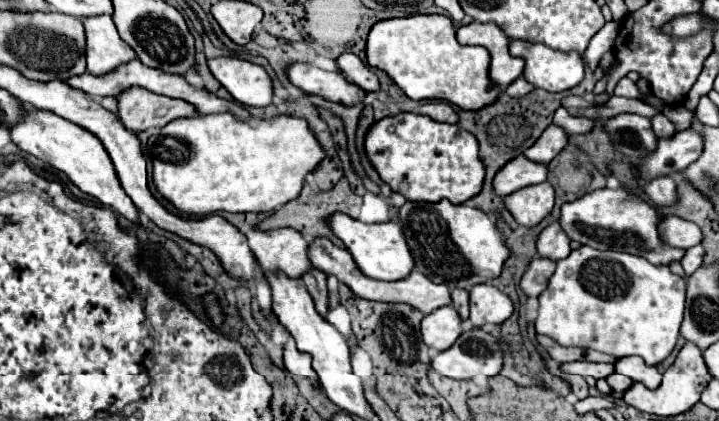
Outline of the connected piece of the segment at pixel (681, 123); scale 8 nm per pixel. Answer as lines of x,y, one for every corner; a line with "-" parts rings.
666,105
662,113
674,123
676,131
683,131
691,127
692,113
682,105
676,105
676,107

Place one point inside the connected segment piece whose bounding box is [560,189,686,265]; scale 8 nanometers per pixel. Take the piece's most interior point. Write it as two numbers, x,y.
613,219

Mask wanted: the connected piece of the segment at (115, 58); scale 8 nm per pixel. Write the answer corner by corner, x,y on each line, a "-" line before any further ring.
110,15
82,17
82,23
86,31
86,61
90,75
108,73
110,69
136,59
136,53
120,41

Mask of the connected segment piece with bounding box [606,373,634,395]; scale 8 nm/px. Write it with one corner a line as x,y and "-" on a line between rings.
618,373
610,375
606,381
612,385
614,393
618,393
618,395
622,395
624,391
628,391
628,389
632,387
632,383
634,383
630,377
626,377
626,375
618,375

